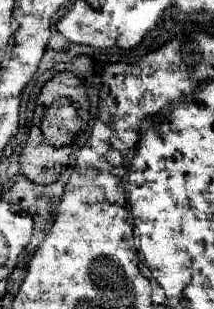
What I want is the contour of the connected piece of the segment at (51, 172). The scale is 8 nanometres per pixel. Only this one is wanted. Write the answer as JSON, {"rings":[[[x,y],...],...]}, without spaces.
{"rings":[[[39,124],[31,126],[31,134],[27,138],[27,144],[19,156],[23,174],[35,182],[35,184],[53,184],[61,172],[67,168],[71,154],[71,146],[55,148],[51,146],[41,130]]]}

